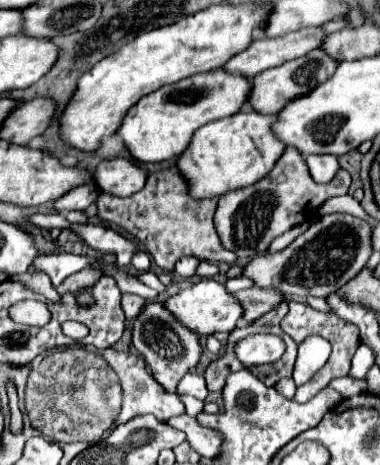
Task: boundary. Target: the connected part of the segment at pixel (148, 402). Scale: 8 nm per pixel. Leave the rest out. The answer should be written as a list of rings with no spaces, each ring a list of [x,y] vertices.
[[[108,347],[108,349],[100,349],[98,351],[104,359],[110,361],[110,365],[114,367],[114,371],[118,373],[120,377],[120,383],[122,383],[122,391],[124,391],[124,397],[122,397],[122,411],[116,419],[116,425],[124,424],[128,419],[136,417],[136,415],[144,415],[144,413],[152,413],[156,415],[156,419],[160,421],[168,421],[172,415],[182,415],[185,413],[184,403],[180,401],[177,394],[171,394],[164,391],[160,387],[160,383],[150,375],[150,371],[144,367],[144,359],[140,359],[138,355],[132,355],[132,353],[126,353],[126,351],[118,351],[114,347]]]

